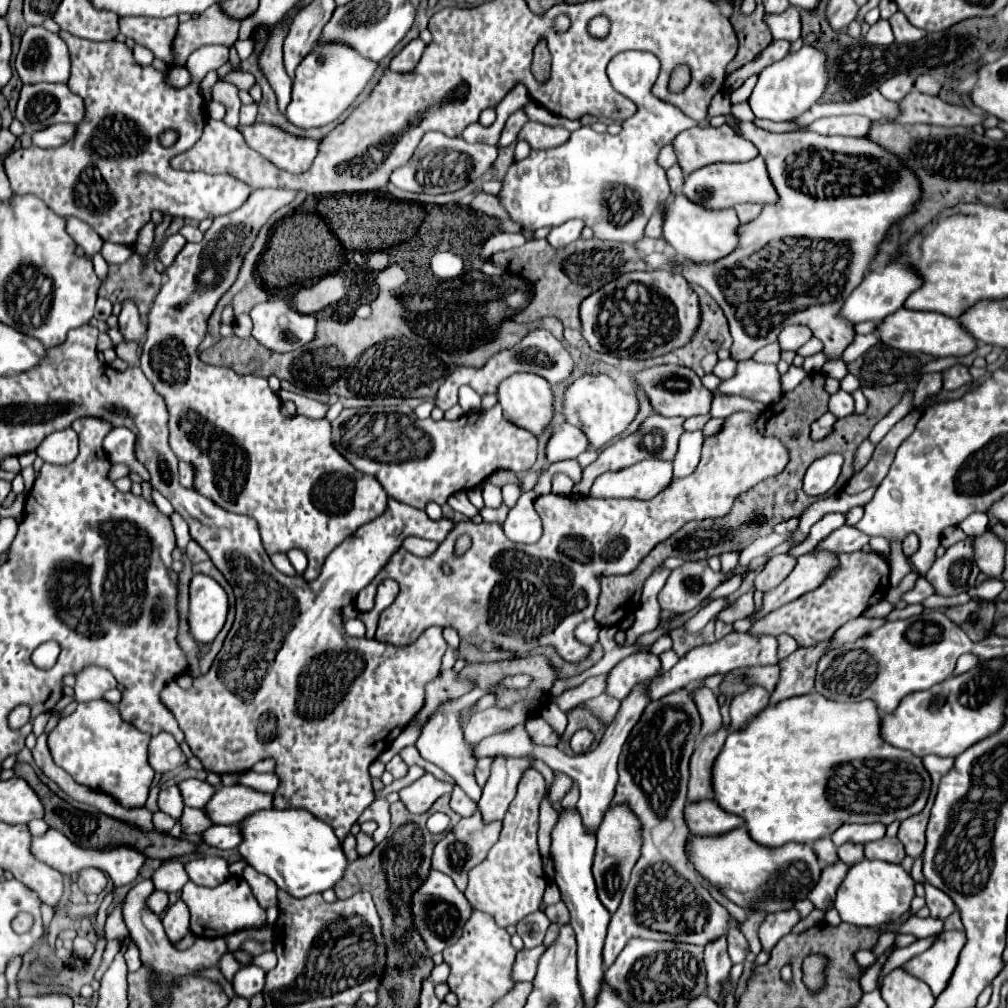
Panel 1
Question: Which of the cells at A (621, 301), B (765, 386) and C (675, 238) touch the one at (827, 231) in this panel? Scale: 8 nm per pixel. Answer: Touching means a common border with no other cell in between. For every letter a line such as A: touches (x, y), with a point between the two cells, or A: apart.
A: touches (686, 279)
B: touches (744, 359)
C: touches (721, 258)

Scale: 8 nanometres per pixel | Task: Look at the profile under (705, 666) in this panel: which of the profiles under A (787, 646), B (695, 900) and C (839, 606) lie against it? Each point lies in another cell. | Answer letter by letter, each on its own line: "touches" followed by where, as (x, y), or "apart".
A: touches (777, 648)
B: touches (666, 695)
C: touches (762, 633)

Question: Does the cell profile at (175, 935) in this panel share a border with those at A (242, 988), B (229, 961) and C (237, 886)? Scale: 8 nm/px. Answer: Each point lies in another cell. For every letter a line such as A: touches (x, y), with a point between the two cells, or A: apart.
A: apart
B: apart
C: touches (189, 913)

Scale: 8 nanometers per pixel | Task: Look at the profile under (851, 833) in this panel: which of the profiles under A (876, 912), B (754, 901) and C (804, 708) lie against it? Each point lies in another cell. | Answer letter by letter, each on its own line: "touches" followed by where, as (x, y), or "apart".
A: apart
B: apart
C: touches (839, 827)

